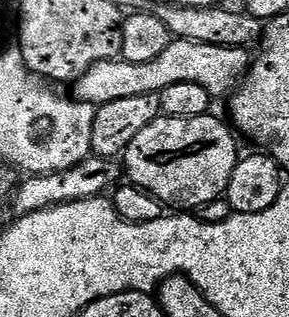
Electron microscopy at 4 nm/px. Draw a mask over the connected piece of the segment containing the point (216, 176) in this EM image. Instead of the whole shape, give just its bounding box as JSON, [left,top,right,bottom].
[124,114,240,210]

